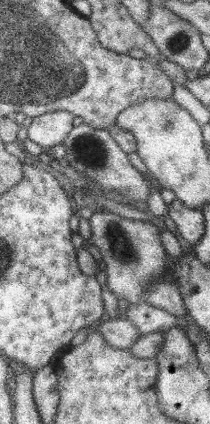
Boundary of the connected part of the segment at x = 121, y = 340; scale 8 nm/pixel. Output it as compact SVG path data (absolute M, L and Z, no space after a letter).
M125 318L110 319L101 323L93 322L80 329L71 339L69 347L81 345L85 338L95 331L98 331L113 347L119 350L129 350L137 338L142 335L131 321Z

